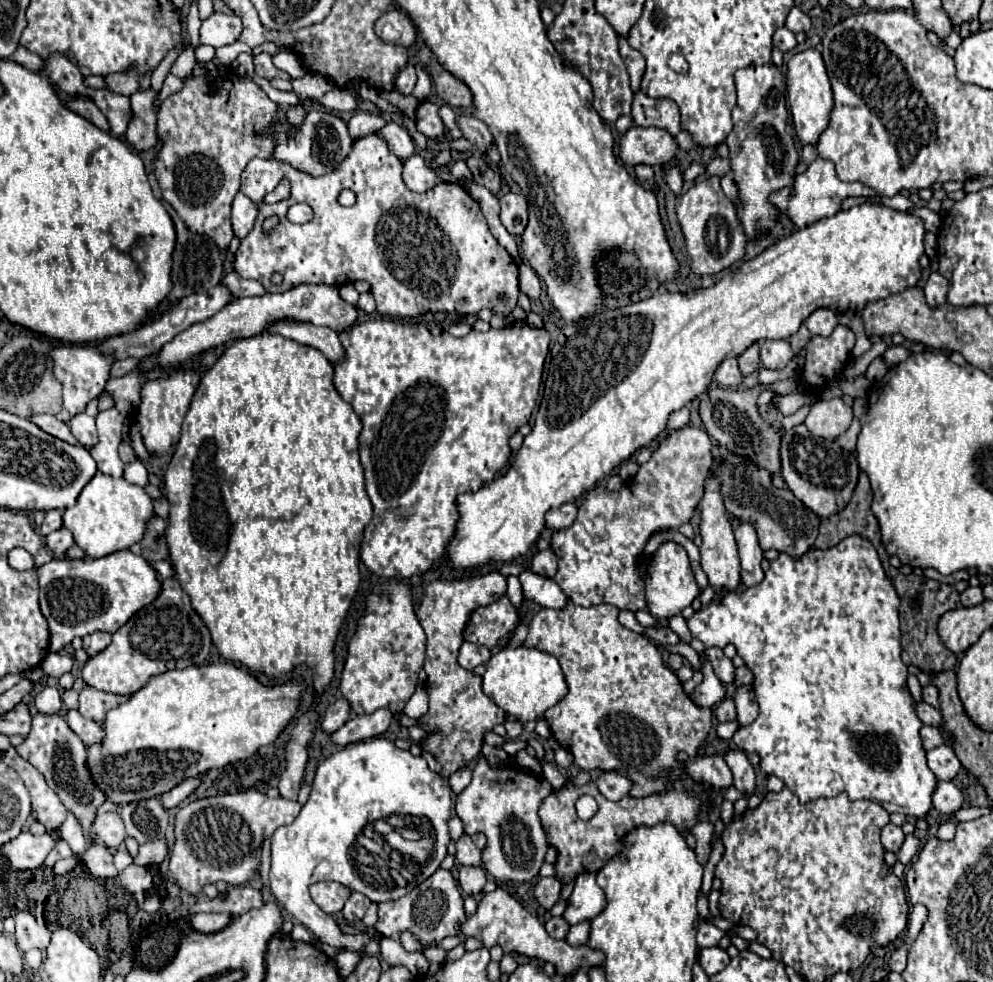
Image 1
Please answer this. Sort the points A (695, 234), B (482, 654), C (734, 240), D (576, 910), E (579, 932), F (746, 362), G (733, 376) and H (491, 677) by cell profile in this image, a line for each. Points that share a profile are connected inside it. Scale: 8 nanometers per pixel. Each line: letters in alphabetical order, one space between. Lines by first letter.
A C
B
D
E
F
G
H

